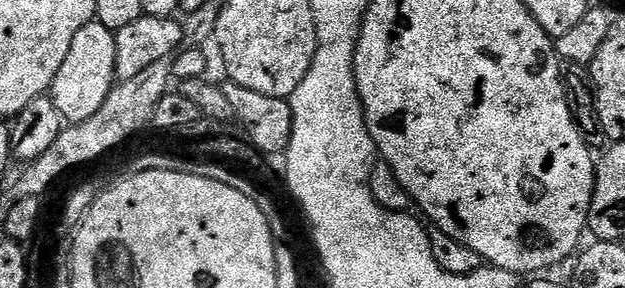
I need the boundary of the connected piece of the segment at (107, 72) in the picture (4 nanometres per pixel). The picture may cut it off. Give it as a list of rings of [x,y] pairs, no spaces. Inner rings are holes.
[[[98,20],[89,21],[73,38],[73,46],[69,46],[69,54],[65,54],[65,62],[61,62],[61,70],[57,70],[57,78],[51,84],[49,97],[57,106],[68,125],[84,123],[104,105],[113,85],[113,69],[115,67],[115,33],[111,32]]]

